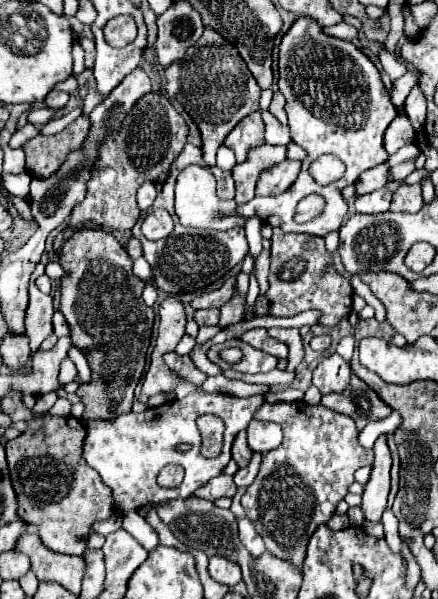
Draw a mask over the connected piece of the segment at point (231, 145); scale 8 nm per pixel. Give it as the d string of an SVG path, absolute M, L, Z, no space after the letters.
M252 113L244 117L244 123L236 125L236 129L228 133L224 145L236 153L238 163L244 163L250 149L264 145L264 123L260 119L260 113Z

